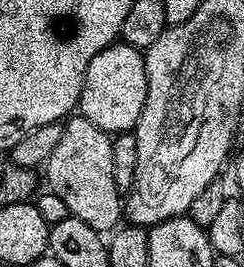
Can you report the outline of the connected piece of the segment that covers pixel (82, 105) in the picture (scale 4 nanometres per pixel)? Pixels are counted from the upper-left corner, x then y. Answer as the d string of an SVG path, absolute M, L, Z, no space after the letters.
M114 42L99 50L95 58L91 58L91 66L87 66L87 74L83 78L83 90L79 101L80 115L95 122L99 130L110 134L133 132L146 102L147 70L142 49Z

